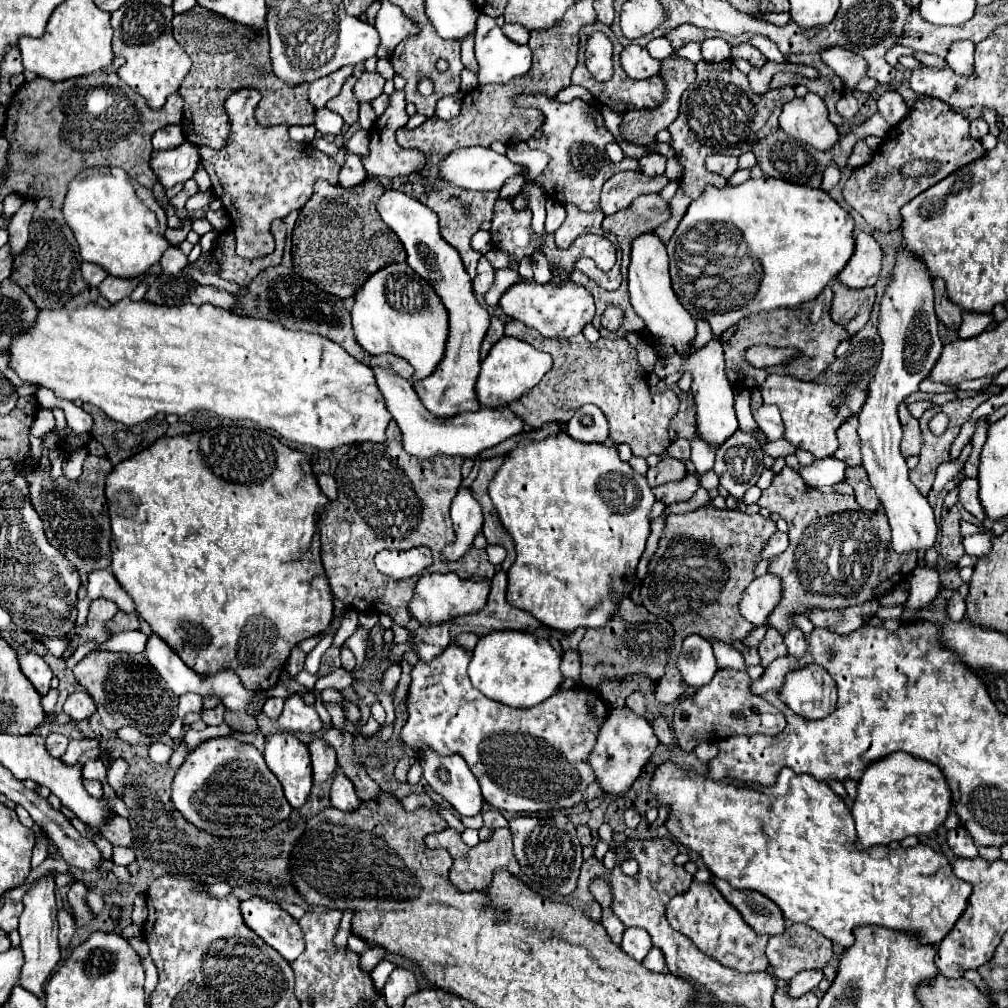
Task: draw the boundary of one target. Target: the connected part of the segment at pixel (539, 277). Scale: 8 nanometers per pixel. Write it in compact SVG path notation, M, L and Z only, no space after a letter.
M535 254L533 256L533 272L535 272L535 280L541 282L541 284L547 284L551 280L551 270L549 270L549 262L545 256L541 254Z

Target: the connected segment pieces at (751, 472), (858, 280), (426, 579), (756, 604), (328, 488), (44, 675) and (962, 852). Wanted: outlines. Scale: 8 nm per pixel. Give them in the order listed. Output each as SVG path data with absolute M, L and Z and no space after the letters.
M737 430L719 450L715 458L715 474L721 480L721 486L737 500L757 484L765 464L763 450L759 442L747 434Z
M859 232L855 236L855 252L837 278L849 288L875 286L881 274L881 256L883 250L879 242L871 234Z
M425 574L415 584L413 600L409 602L409 614L417 622L441 624L441 622L453 620L457 616L479 612L487 604L487 596L489 596L489 584L487 582L463 580L457 574Z
M761 576L755 578L747 590L743 592L739 612L745 620L749 620L753 626L765 626L767 616L781 600L781 580L777 576Z
M317 474L317 482L319 482L319 488L321 492L329 498L329 500L335 500L337 496L337 486L335 486L335 478L331 474Z
M29 652L25 656L19 656L19 664L21 664L21 672L27 676L27 680L33 684L33 688L41 696L45 696L49 692L49 684L53 678L47 662L41 656Z
M963 826L949 830L947 844L955 852L955 856L959 856L959 858L975 858L977 856L975 840L969 836L969 832Z

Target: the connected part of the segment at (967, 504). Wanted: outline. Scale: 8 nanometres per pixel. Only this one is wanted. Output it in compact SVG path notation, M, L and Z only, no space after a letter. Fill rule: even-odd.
M965 478L963 482L959 482L959 502L963 504L963 508L967 512L971 512L975 518L979 520L985 520L985 512L983 512L983 506L979 502L979 496L977 496L977 480L973 478Z

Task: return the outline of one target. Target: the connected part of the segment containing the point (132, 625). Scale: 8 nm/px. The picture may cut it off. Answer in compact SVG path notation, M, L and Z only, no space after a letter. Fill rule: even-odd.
M117 612L113 620L109 620L107 624L107 632L109 638L119 634L119 632L127 632L127 630L139 630L139 616L137 614L127 614L127 612Z

